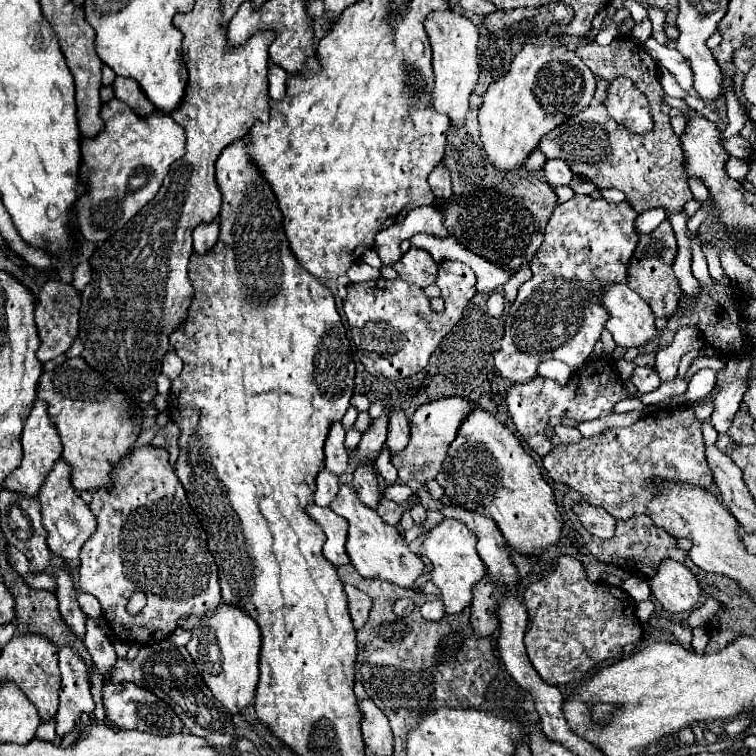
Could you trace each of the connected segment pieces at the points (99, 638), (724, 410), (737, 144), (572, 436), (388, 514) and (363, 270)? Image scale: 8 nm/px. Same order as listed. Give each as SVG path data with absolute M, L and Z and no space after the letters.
M87 617L87 623L85 623L83 643L85 643L85 647L87 647L87 651L89 651L91 659L93 659L93 663L97 665L97 669L103 675L109 675L113 663L117 661L117 655L115 655L115 649L111 645L111 641L103 633L103 629L91 617Z
M743 355L737 359L729 359L727 367L717 373L717 385L721 385L721 391L715 397L711 425L717 429L719 435L727 433L727 429L739 409L739 403L747 391L743 381L749 373L749 367L751 367L751 359L747 355Z
M733 137L733 139L723 139L723 147L729 155L737 159L747 159L751 155L751 145L743 137Z
M557 425L555 427L555 435L561 439L561 443L577 443L581 439L579 429L575 427L565 427L565 425Z
M411 495L405 503L395 503L395 501L391 501L391 499L381 499L381 501L379 501L379 507L377 507L377 513L379 513L379 517L381 517L387 525L397 525L399 519L401 519L401 515L403 515L413 503L417 503L417 501L419 501L417 495Z
M357 261L357 263L353 263L353 265L349 267L347 277L349 277L351 283L359 283L359 281L371 281L371 279L377 279L377 277L381 277L381 273L379 273L379 269L373 269L373 267L369 267L367 263Z

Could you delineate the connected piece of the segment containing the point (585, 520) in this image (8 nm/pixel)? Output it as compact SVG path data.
M575 505L575 513L579 515L583 527L593 533L599 539L611 539L615 531L615 519L607 515L603 509L593 507L593 505Z

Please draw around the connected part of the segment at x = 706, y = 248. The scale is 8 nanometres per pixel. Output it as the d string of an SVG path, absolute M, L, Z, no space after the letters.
M703 243L703 253L705 253L707 265L709 265L709 273L711 273L711 277L715 277L715 279L717 279L717 281L721 281L721 283L729 283L729 279L725 277L723 269L721 269L719 255L715 253L715 249L713 249L709 243Z

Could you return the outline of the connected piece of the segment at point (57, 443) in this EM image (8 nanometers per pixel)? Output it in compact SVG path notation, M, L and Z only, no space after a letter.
M43 399L35 401L35 407L33 407L31 415L25 421L23 435L21 435L21 445L23 445L23 461L11 475L7 475L5 489L21 491L21 493L27 493L27 495L37 495L45 475L53 469L53 463L61 457L61 451L63 451L59 433L55 429L55 423L51 423L51 419L47 415L47 403Z

